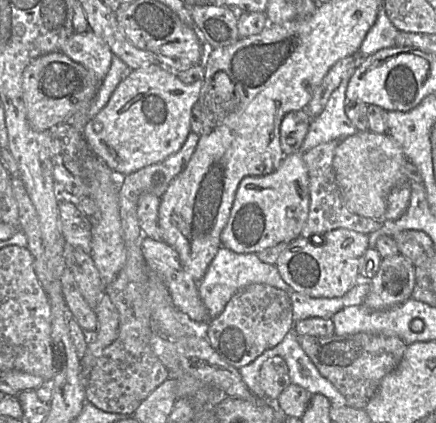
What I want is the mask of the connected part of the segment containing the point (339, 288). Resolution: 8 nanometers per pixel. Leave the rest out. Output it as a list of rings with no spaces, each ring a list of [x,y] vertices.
[[[340,228],[325,233],[322,238],[321,244],[315,244],[310,239],[300,235],[289,243],[279,255],[275,265],[282,279],[298,293],[314,298],[341,297],[358,283],[360,262],[369,248],[369,235]]]

